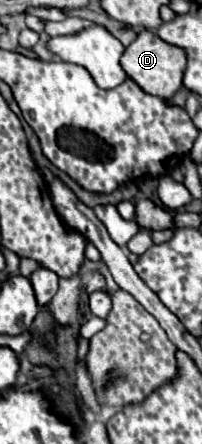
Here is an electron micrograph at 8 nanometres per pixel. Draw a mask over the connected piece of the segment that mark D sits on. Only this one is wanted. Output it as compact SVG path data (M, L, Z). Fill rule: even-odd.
M150 31L138 33L136 41L130 47L126 47L120 63L122 63L122 69L126 71L126 75L148 95L154 95L160 99L170 99L170 97L174 97L174 93L178 93L182 89L182 73L186 67L186 55L178 47L166 45L158 35L154 35Z

